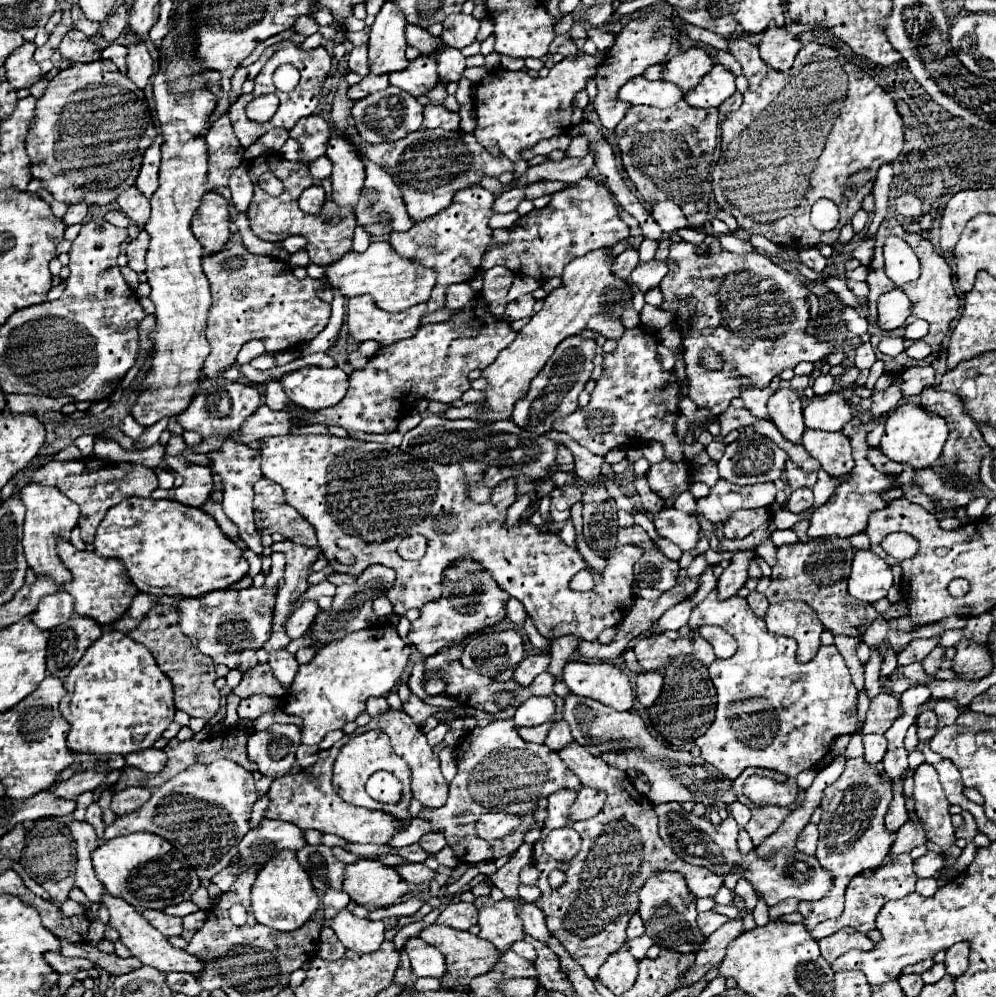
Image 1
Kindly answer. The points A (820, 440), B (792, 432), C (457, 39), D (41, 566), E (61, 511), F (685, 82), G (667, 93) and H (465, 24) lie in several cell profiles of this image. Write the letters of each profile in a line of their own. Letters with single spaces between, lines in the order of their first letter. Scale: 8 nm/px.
A
B
C H
D E
F
G

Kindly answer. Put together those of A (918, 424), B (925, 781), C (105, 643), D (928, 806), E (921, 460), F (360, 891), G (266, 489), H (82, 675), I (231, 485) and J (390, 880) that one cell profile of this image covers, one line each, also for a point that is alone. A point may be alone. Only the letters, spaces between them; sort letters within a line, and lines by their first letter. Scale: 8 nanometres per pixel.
A E
B D
C H
F J
G
I

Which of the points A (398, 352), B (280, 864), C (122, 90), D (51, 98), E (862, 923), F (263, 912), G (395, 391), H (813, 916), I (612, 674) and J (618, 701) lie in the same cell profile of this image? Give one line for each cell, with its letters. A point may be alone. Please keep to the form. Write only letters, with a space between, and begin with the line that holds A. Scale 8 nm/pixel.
A G
B F
C D
E
H
I J

